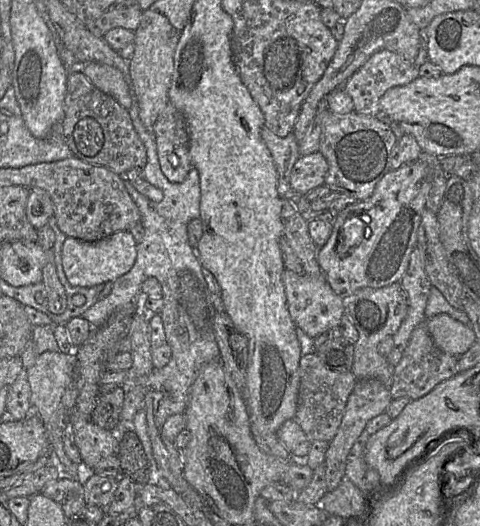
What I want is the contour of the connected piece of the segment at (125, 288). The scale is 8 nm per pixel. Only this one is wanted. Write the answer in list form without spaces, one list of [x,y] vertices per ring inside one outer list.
[[[135,100],[128,111],[134,129],[146,148],[147,162],[142,168],[142,177],[162,191],[163,199],[160,202],[149,200],[125,175],[121,175],[128,193],[140,212],[140,223],[144,227],[144,236],[142,241],[137,243],[137,256],[132,268],[114,280],[110,294],[104,299],[99,299],[81,317],[87,320],[93,328],[98,328],[105,324],[114,313],[132,316],[136,307],[143,307],[141,291],[143,282],[149,277],[155,277],[162,286],[163,308],[159,315],[163,322],[166,343],[171,347],[171,358],[164,367],[158,369],[153,367],[147,376],[130,377],[128,384],[121,387],[125,393],[124,403],[119,423],[115,430],[111,431],[115,432],[119,438],[128,430],[136,433],[151,466],[153,480],[161,478],[158,476],[158,468],[147,430],[146,411],[144,410],[145,394],[149,390],[156,390],[163,395],[154,411],[155,424],[161,429],[169,416],[184,413],[190,386],[199,370],[208,362],[220,360],[220,351],[213,326],[217,311],[213,306],[211,293],[203,275],[205,268],[199,261],[196,249],[191,246],[187,232],[188,223],[195,218],[200,218],[201,193],[198,170],[191,168],[187,178],[181,183],[170,182],[160,168],[155,133],[148,131],[142,124]]]

